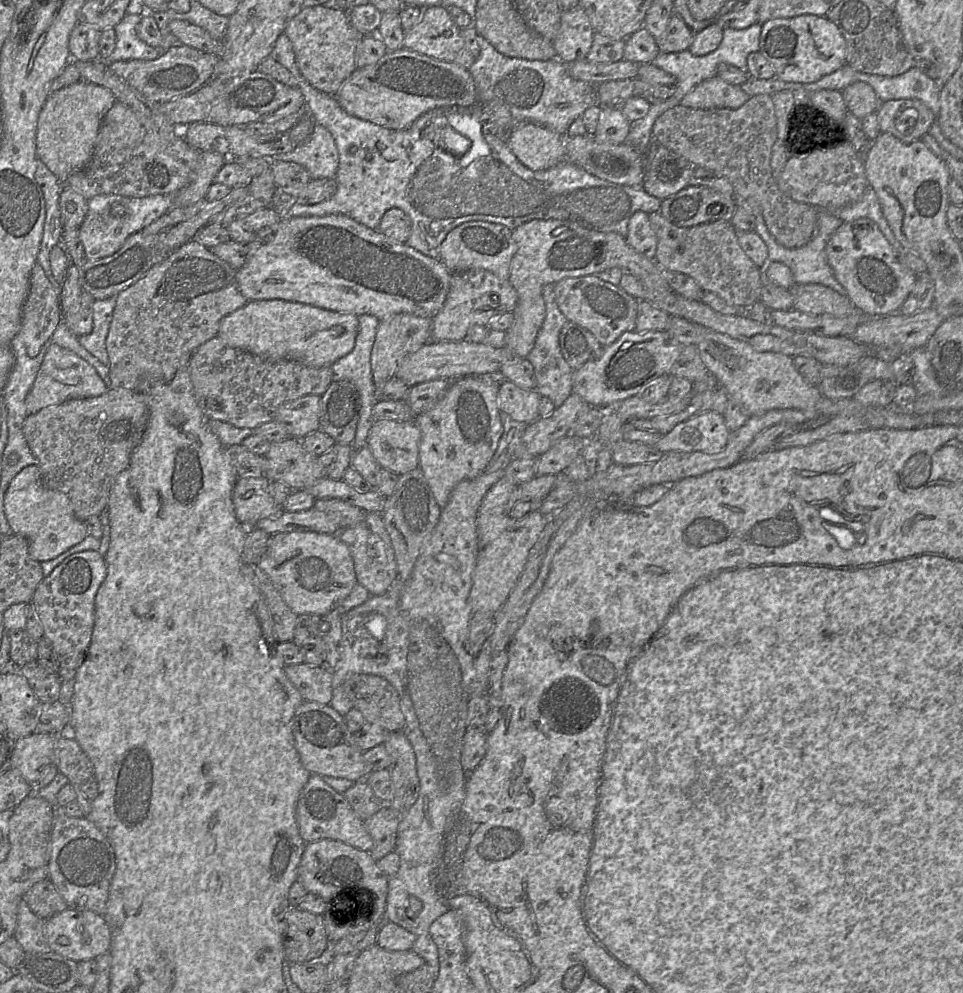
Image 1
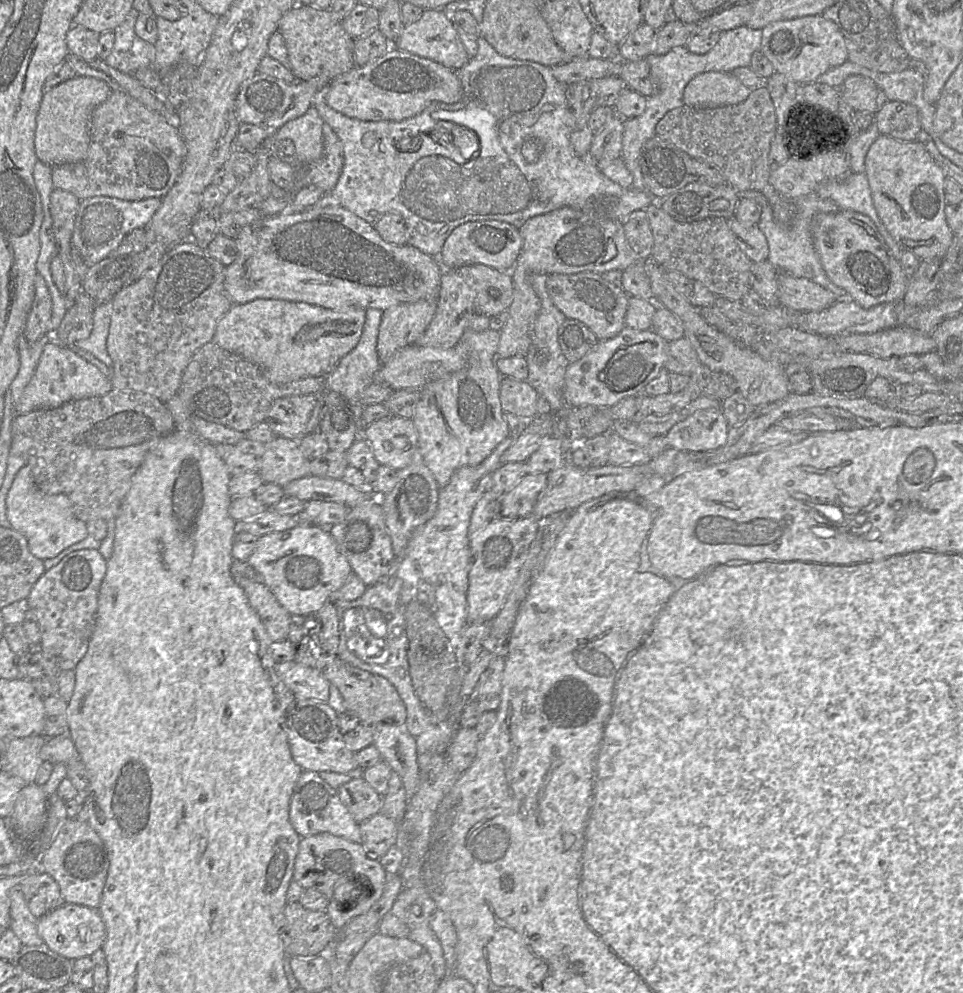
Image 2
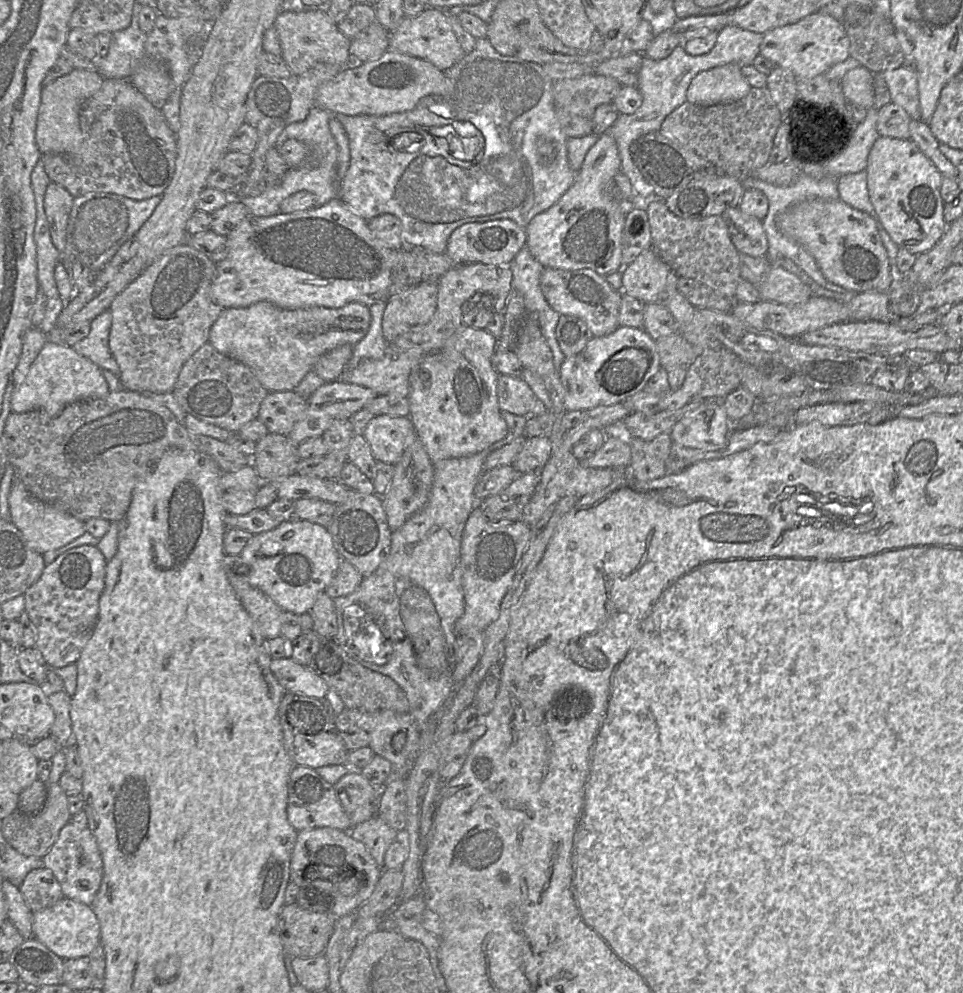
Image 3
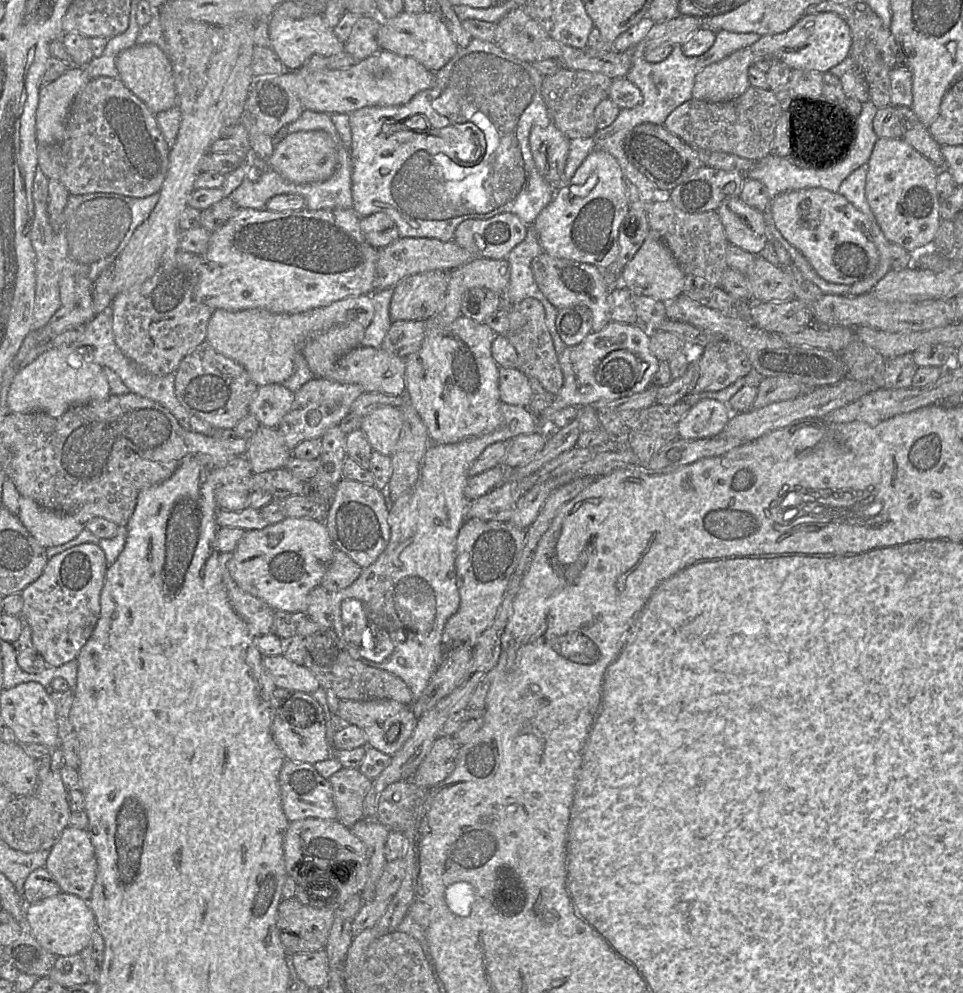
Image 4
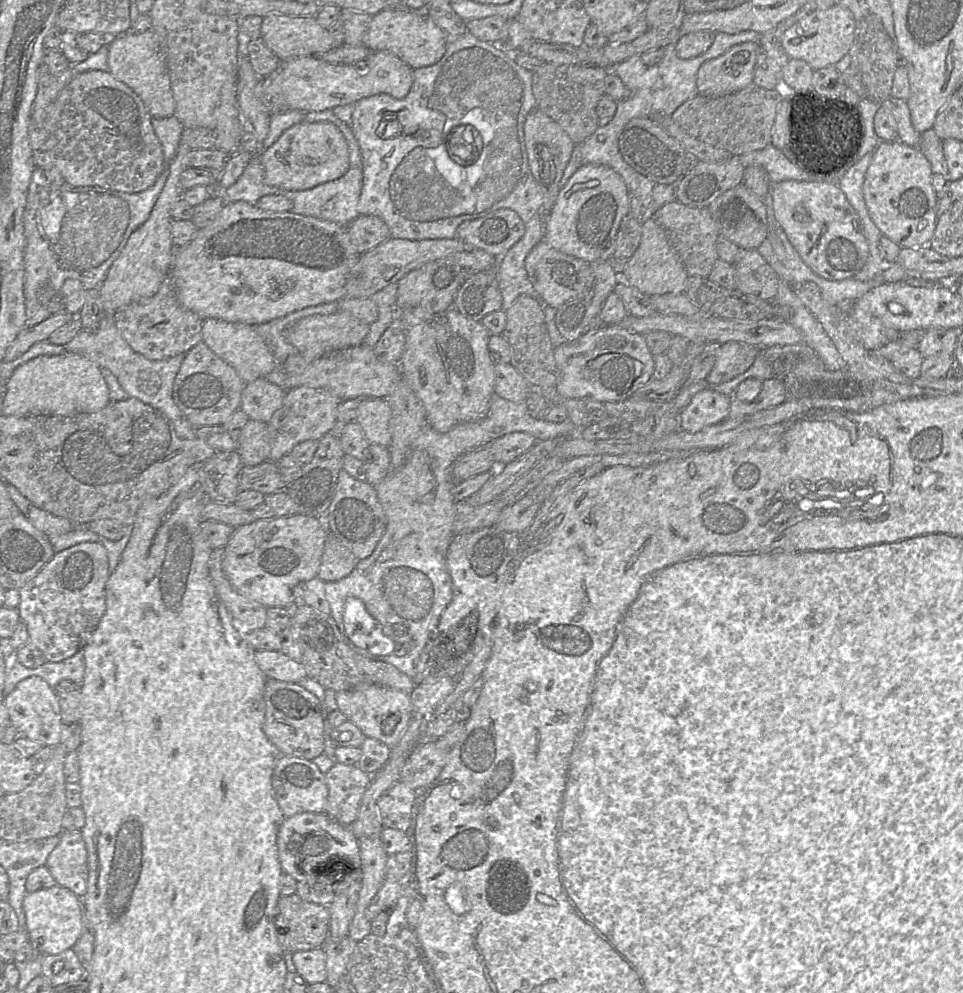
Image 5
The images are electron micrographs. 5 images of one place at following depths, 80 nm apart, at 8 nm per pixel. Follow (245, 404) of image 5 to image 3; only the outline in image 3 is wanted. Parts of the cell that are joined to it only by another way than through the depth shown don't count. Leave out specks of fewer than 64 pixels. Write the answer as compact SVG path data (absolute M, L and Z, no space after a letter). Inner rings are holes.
M292 391L269 392L260 404L258 419L260 419L269 433L287 436L294 424L304 416L307 409L307 399Z

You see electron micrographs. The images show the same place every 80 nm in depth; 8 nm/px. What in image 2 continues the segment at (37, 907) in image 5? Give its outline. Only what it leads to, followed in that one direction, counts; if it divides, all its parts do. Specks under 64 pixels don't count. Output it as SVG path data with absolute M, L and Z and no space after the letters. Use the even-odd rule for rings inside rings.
M64 903L38 919L38 934L50 950L70 959L90 957L106 940L106 927L97 909Z

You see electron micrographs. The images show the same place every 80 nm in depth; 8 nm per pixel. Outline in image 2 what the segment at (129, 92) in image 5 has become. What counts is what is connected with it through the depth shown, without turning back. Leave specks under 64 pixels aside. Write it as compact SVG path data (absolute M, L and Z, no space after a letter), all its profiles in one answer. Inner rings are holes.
M112 91L91 114L87 157L81 162L52 167L53 187L70 192L79 200L94 196L115 197L127 201L163 198L179 176L185 156L186 144L178 128L168 124L163 116L149 110L131 96Z

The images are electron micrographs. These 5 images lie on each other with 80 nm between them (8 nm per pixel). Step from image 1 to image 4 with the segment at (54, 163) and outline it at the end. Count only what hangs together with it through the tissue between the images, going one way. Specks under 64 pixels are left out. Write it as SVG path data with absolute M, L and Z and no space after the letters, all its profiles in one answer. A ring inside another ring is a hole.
M72 66L58 79L40 87L36 110L38 144L53 145L64 139L70 106L90 80L82 67Z

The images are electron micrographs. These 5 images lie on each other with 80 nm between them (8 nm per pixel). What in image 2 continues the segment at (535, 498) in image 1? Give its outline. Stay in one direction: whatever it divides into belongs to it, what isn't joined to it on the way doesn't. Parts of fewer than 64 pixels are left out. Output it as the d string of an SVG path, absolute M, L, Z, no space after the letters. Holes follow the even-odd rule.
M526 474L510 491L501 496L501 516L524 518L532 515L535 503L546 485L547 474Z

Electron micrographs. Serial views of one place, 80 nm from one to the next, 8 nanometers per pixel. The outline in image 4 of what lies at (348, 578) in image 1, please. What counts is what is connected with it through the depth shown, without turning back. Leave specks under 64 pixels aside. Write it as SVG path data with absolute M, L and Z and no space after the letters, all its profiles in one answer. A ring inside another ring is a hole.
M286 517L262 529L246 530L232 551L227 567L240 589L263 600L274 610L306 612L308 594L321 585L334 548L323 520Z

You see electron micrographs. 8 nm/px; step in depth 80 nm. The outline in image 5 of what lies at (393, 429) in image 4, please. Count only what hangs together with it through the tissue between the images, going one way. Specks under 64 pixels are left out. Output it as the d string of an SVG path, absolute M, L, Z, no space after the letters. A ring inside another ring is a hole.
M363 398L356 423L370 444L389 447L391 442L391 408L386 398Z

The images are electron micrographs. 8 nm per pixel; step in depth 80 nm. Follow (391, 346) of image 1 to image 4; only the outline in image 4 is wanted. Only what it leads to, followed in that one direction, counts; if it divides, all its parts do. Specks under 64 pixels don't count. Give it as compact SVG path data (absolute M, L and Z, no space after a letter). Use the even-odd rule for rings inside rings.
M432 270L408 276L393 287L389 314L394 321L426 321L444 304L450 271Z

